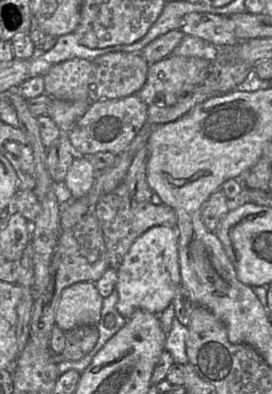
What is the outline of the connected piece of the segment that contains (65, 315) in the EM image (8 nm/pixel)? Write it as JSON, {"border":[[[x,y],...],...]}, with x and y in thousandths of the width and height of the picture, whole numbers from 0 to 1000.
{"border":[[[305,713],[239,731],[210,777],[202,817],[235,843],[305,825],[353,825],[371,810],[379,754],[353,721]]]}

